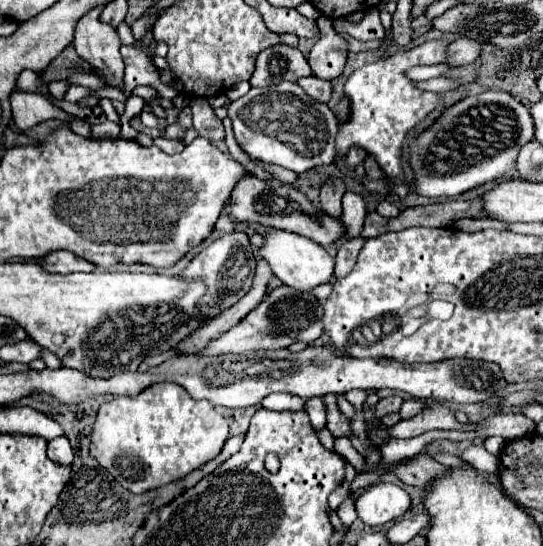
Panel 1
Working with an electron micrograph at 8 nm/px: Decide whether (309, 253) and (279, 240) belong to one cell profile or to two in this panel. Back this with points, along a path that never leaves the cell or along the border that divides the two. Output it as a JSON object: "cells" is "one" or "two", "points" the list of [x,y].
{"cells":"one","points":[[304,258]]}

